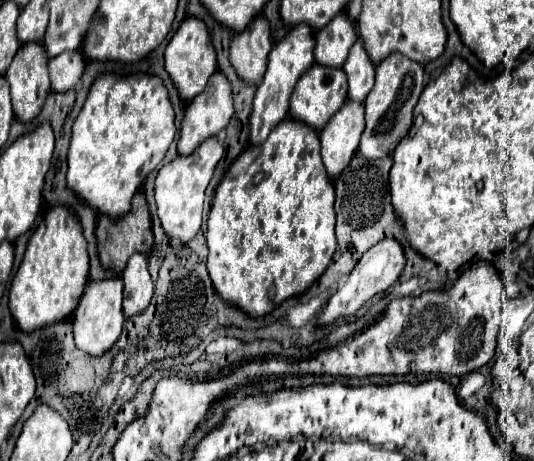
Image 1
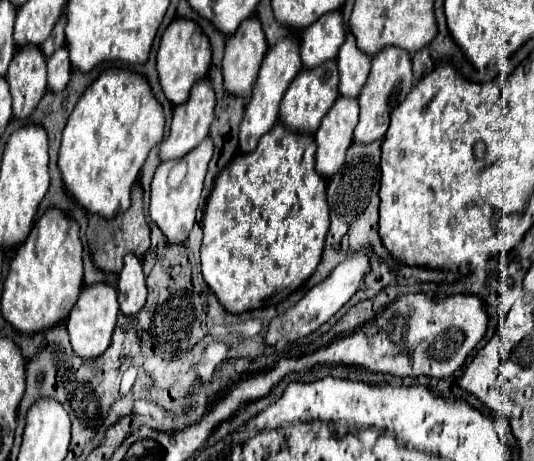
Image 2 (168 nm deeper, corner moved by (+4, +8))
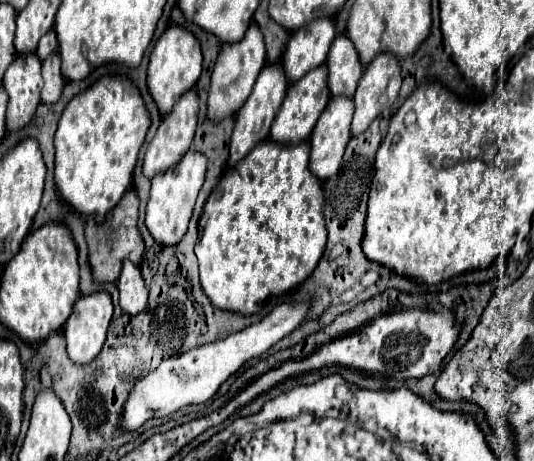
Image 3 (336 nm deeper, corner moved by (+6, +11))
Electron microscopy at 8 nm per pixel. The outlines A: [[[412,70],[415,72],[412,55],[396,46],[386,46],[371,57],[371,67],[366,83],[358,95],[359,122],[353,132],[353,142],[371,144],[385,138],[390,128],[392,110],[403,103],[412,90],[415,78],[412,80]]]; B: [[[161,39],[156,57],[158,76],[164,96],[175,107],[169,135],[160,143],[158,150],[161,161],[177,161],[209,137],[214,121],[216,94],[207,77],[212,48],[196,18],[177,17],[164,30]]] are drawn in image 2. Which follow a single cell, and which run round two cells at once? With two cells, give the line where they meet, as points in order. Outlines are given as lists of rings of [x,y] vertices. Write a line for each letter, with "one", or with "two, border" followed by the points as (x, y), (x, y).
A: one
B: two, border (206, 77), (198, 79), (189, 90), (188, 97), (175, 105)

